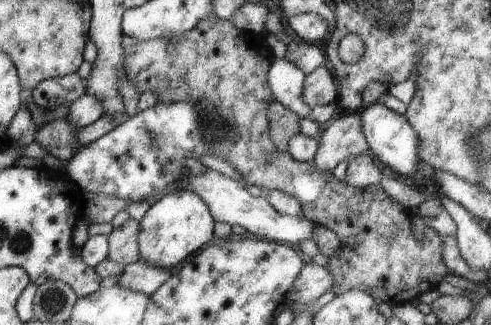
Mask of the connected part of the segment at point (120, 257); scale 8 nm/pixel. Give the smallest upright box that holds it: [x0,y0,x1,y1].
[107,217,140,265]

